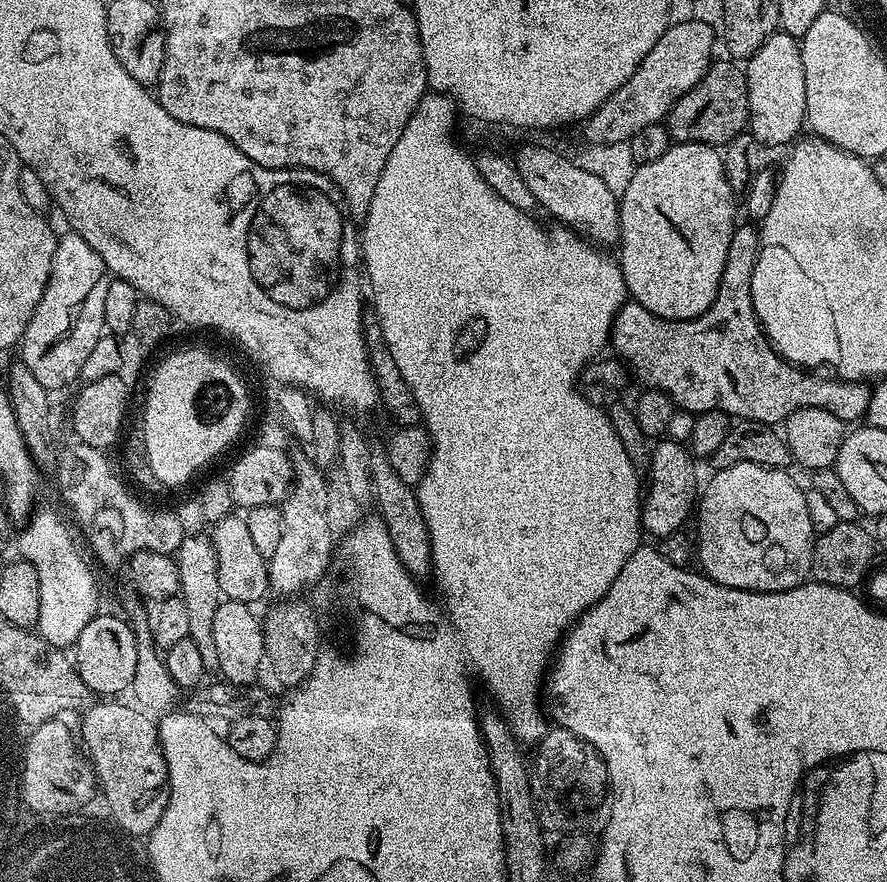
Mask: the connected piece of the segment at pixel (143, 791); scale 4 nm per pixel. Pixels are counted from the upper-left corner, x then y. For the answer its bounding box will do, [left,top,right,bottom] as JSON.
[78,698,168,832]

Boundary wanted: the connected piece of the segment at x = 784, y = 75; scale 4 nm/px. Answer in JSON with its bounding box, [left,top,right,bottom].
[744,32,808,149]

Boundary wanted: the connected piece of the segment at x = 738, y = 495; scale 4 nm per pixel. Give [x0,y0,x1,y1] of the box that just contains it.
[698,462,814,592]

